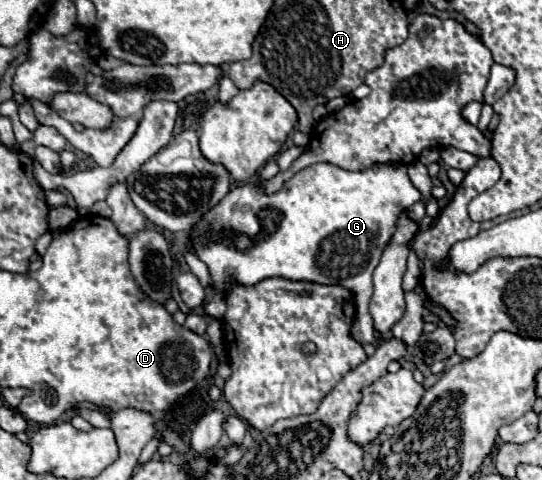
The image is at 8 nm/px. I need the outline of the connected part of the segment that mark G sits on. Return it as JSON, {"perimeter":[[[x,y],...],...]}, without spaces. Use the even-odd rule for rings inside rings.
{"perimeter":[[[317,163],[293,175],[277,193],[271,195],[265,193],[265,187],[259,183],[259,179],[235,185],[213,209],[209,209],[209,213],[205,213],[205,217],[201,217],[201,221],[197,221],[197,225],[193,225],[189,231],[189,245],[195,255],[209,267],[213,285],[221,293],[229,291],[235,283],[251,287],[267,277],[311,281],[321,285],[343,285],[355,295],[357,301],[357,315],[351,327],[353,339],[361,345],[375,343],[377,335],[369,313],[369,299],[373,293],[371,275],[395,231],[399,213],[417,201],[427,201],[427,215],[437,217],[437,199],[427,199],[413,187],[405,165],[385,163],[355,173],[329,163]]]}

